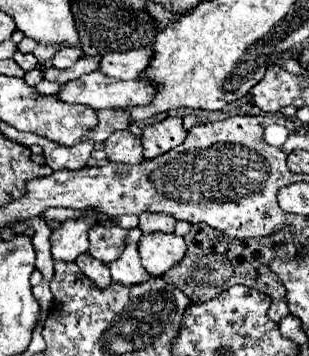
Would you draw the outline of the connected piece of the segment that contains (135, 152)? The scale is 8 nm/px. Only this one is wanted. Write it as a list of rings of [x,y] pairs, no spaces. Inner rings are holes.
[[[130,130],[114,132],[104,142],[104,152],[108,160],[112,162],[124,162],[124,164],[138,164],[144,160],[142,142],[138,136],[134,136]]]

